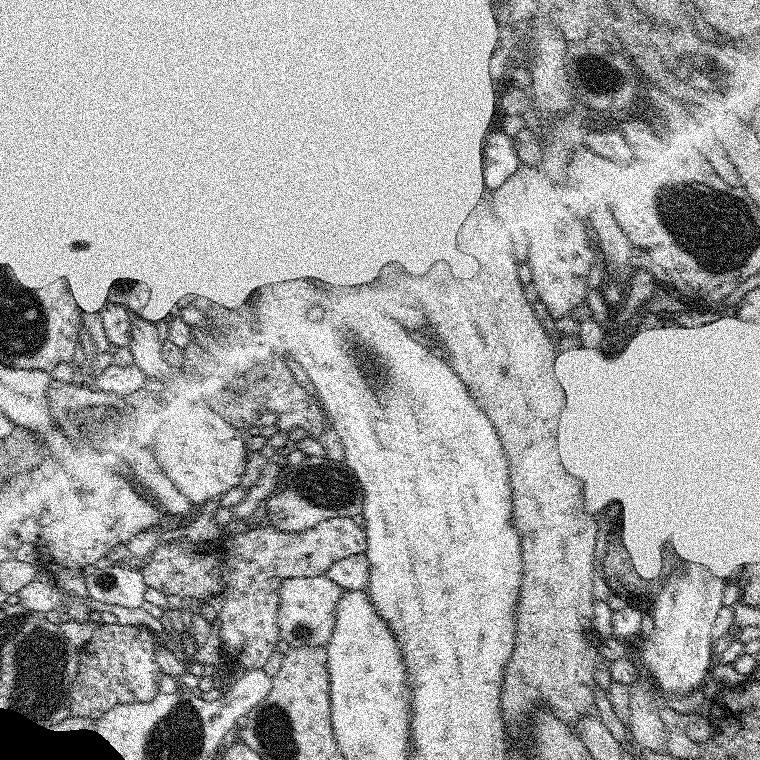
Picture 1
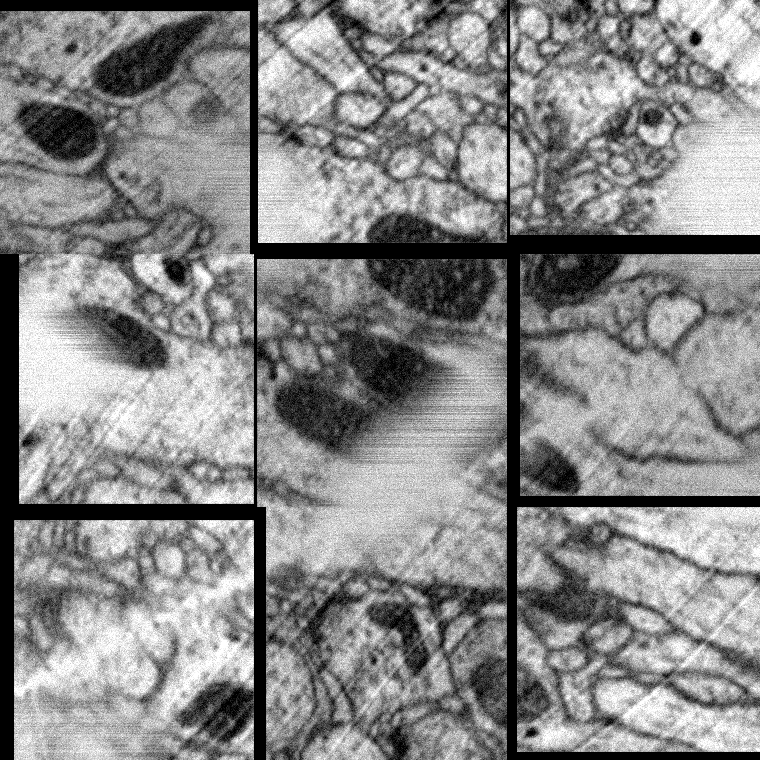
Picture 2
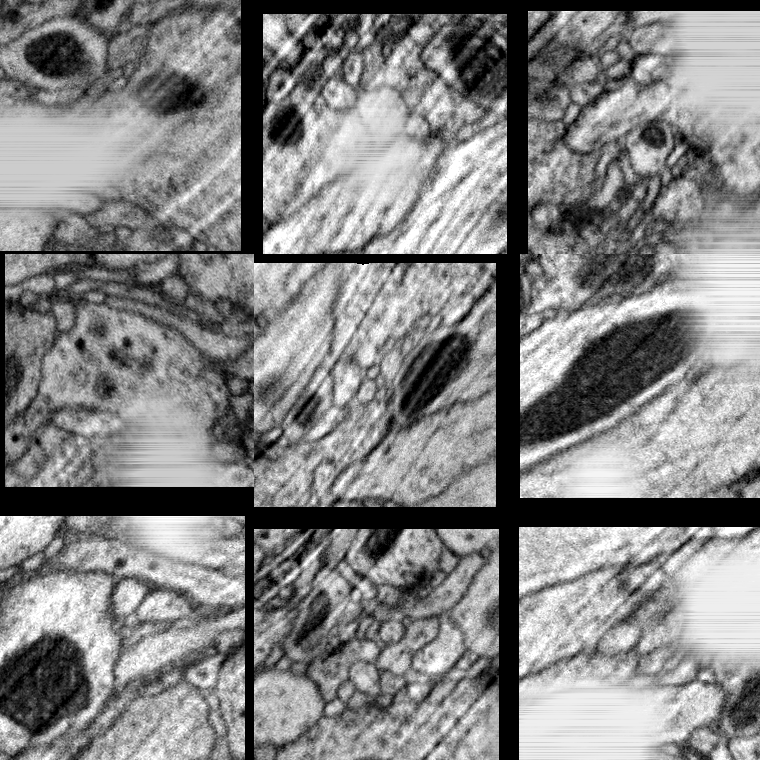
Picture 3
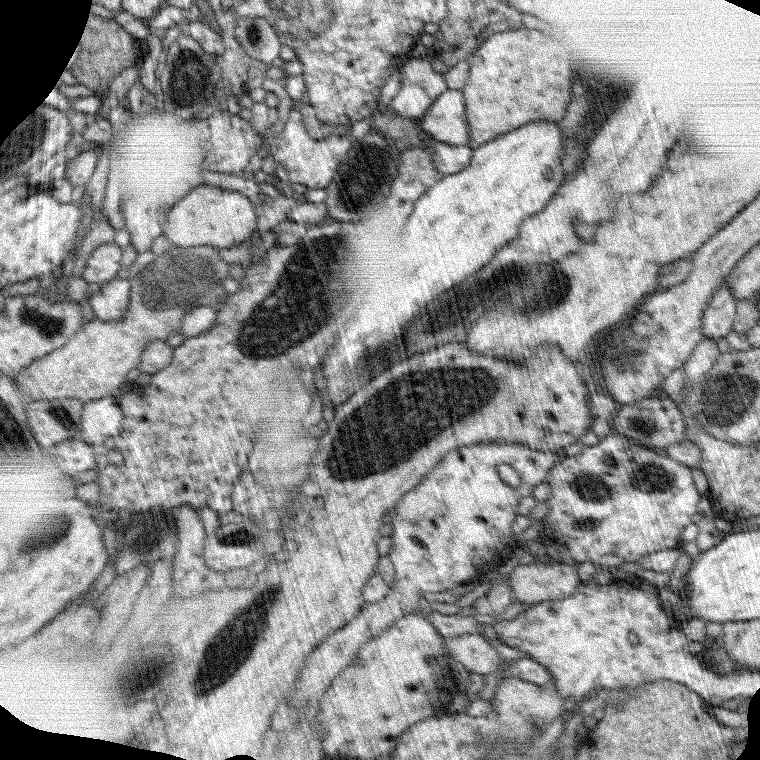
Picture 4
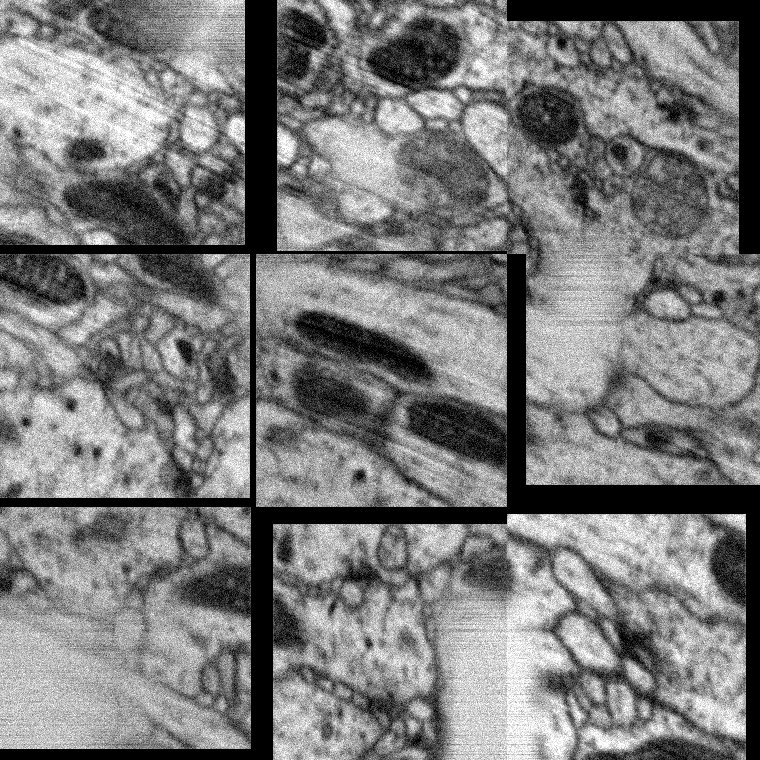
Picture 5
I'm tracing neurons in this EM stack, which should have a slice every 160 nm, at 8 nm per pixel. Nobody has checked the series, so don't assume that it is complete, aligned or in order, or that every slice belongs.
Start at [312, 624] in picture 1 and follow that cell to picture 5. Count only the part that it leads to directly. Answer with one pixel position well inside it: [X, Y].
[666, 305]

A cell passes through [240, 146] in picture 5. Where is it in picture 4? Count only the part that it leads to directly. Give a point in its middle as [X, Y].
[103, 419]

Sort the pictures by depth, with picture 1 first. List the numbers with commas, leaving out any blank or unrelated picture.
1, 3, 2, 4, 5

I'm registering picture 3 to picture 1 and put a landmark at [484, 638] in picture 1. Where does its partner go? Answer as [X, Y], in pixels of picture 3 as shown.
[650, 545]

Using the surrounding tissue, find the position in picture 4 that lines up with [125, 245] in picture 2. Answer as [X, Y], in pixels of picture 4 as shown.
[170, 548]

